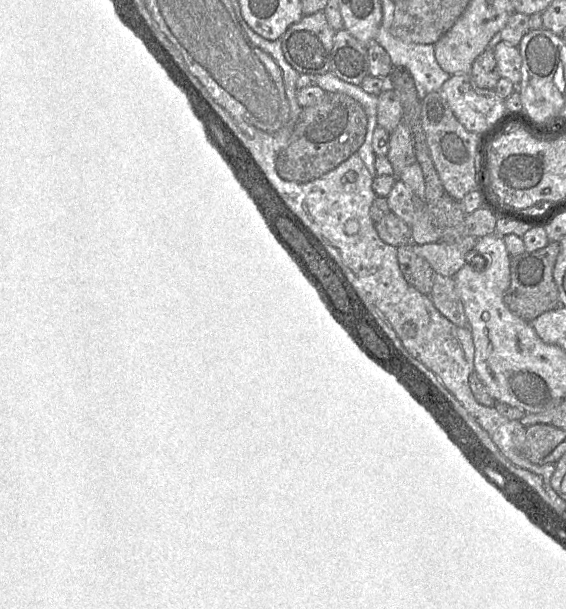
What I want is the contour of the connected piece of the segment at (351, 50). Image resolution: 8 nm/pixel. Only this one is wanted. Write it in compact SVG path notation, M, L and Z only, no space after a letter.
M344 28L337 30L331 52L330 72L343 81L360 85L369 75L368 45L358 41Z

